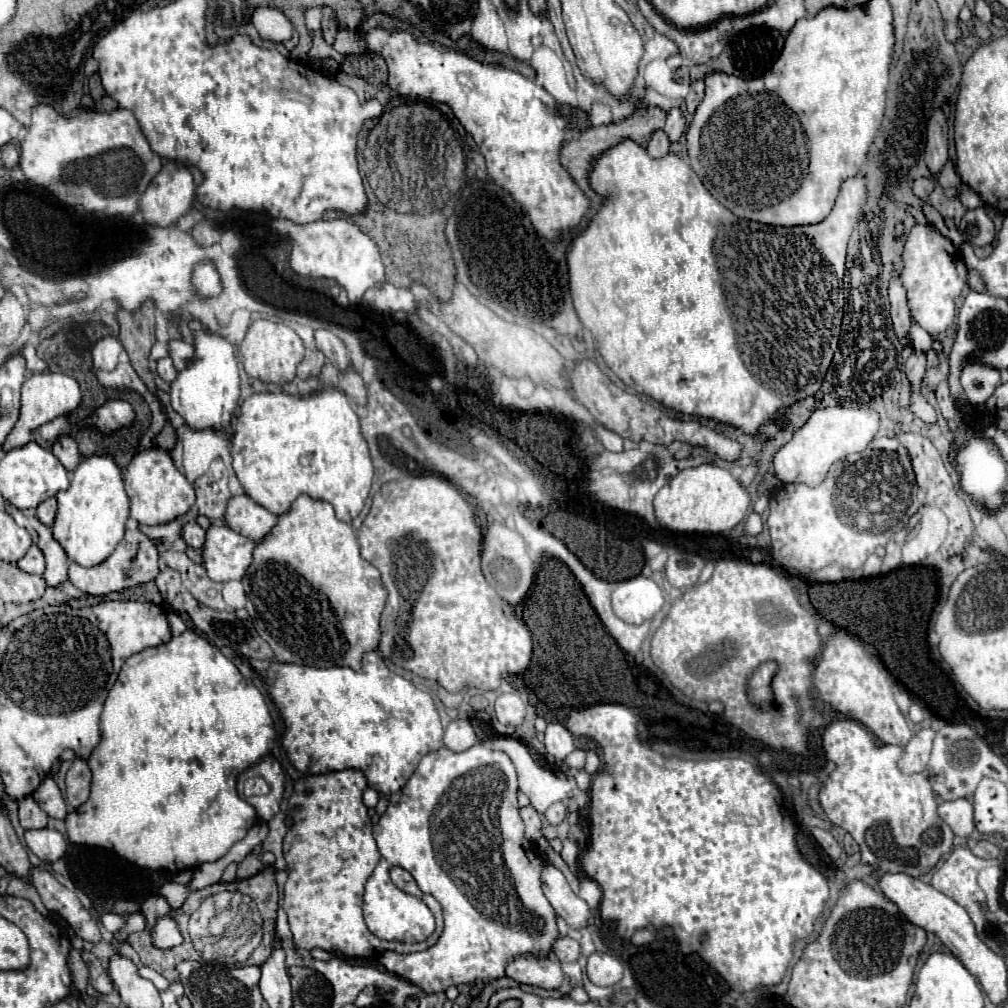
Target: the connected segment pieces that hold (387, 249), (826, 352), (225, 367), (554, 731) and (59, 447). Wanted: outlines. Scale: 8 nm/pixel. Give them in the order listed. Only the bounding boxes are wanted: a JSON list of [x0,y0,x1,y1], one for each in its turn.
[[355,192,455,302],[567,140,867,436],[171,320,239,432],[545,724,575,760],[53,436,81,470]]

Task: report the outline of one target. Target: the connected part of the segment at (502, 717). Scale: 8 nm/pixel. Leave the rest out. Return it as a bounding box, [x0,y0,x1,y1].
[495,692,525,726]

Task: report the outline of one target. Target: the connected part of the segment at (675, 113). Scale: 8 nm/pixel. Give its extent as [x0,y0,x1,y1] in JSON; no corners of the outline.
[663,108,687,142]

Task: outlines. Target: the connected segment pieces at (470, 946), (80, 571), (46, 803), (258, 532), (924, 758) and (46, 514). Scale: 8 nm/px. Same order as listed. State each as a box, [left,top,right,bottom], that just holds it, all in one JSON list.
[[363,744,559,994],[69,530,159,596],[33,778,67,818],[225,496,277,542],[899,728,935,774],[35,498,57,526]]

